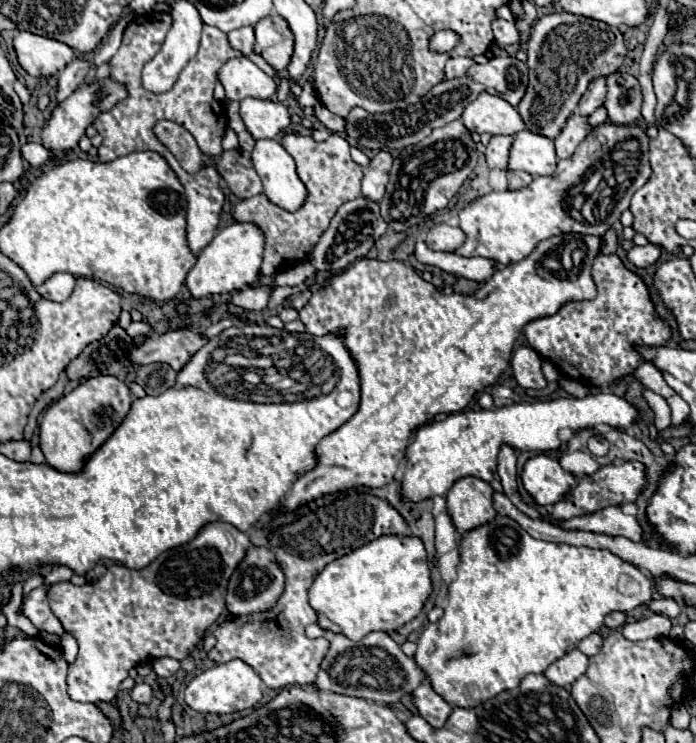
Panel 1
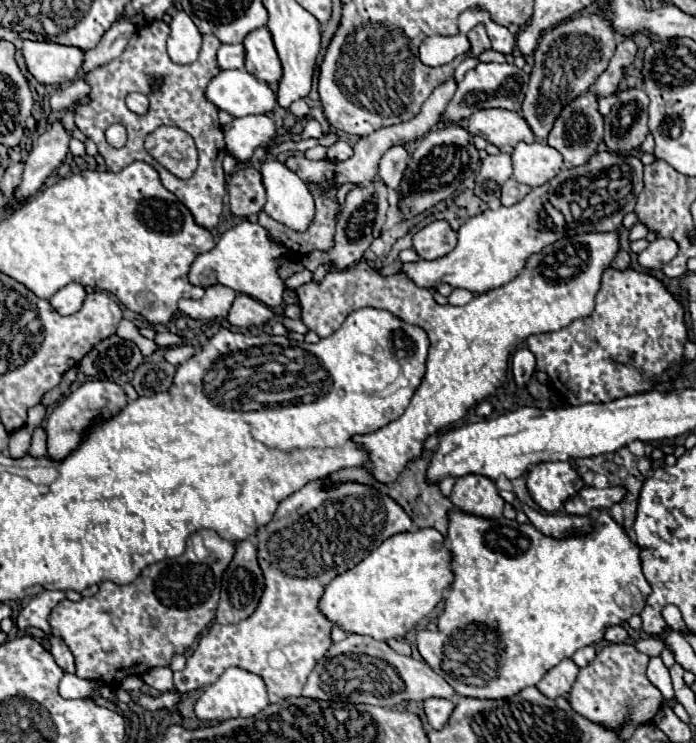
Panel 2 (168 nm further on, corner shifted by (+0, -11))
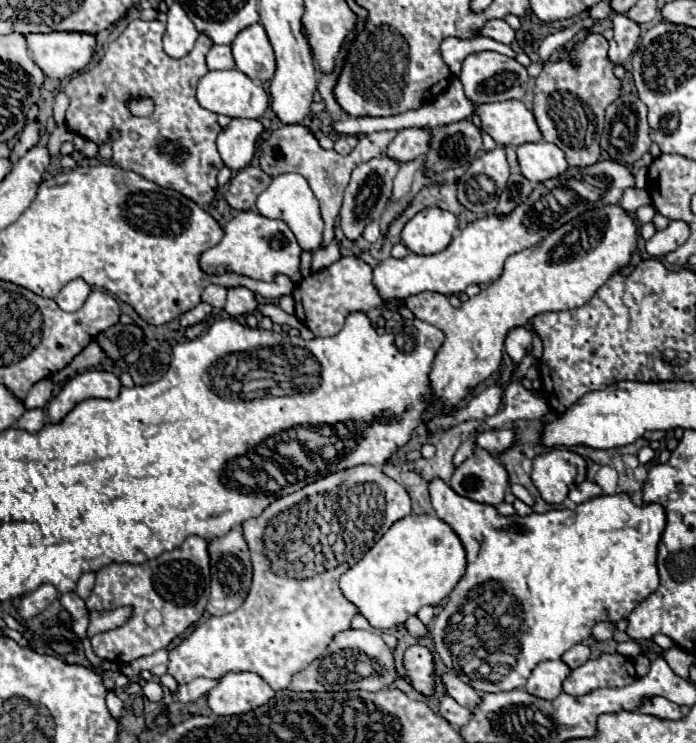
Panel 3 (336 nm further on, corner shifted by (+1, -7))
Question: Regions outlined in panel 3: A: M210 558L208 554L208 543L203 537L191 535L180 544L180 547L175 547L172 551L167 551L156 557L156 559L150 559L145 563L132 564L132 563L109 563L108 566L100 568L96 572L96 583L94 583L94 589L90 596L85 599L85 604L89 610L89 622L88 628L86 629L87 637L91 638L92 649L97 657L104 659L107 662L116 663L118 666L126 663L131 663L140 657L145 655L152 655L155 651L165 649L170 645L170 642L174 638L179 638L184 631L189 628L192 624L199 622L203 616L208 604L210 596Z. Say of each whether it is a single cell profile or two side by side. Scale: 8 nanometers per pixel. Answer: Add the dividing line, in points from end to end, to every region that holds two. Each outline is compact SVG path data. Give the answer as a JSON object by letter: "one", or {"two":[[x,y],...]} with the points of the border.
{"A":{"two":[[89,611],[120,605],[127,605],[132,610],[129,618],[120,626],[90,637]]}}

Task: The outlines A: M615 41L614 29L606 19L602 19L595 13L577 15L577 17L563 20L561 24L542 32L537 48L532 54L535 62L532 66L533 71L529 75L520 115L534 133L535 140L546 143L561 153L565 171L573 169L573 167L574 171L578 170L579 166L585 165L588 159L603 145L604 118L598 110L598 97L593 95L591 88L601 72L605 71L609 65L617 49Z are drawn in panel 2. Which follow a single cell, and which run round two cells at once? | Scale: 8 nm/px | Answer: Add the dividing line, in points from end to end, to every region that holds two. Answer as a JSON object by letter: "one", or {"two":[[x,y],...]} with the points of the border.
{"A":{"two":[[590,89],[571,100],[560,111],[548,132],[546,142]]}}

